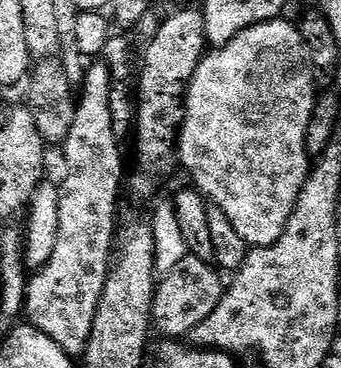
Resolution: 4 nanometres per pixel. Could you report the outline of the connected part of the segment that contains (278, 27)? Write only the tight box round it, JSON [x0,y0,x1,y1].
[178,20,316,247]

